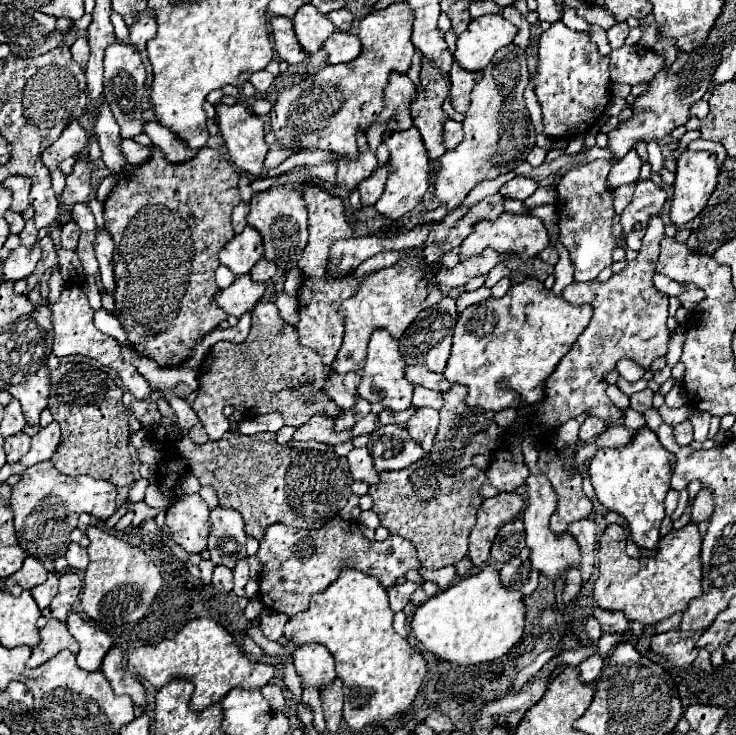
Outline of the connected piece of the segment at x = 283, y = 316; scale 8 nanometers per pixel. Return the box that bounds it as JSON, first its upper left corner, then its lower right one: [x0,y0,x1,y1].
[276,294,298,326]

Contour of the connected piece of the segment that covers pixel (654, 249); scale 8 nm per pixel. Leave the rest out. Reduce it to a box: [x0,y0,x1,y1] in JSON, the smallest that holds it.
[528,214,670,440]

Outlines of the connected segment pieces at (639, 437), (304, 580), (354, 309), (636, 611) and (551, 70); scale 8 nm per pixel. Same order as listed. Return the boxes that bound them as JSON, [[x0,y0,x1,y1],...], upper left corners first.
[[588,426,674,548],[256,516,418,618],[332,246,442,372],[594,522,702,624],[534,20,610,140]]

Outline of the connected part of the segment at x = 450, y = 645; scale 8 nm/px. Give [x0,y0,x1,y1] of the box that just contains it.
[410,566,524,666]

